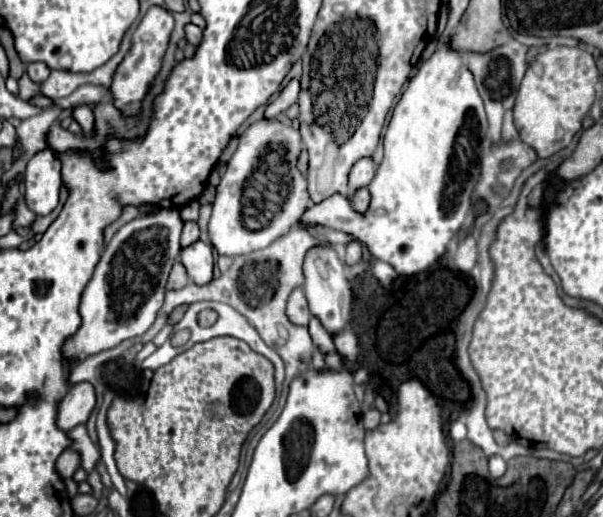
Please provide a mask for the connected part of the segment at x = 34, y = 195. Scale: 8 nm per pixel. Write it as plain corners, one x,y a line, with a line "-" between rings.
44,149
36,153
26,167
24,173
24,185
26,185
26,205
38,213
46,215
58,205
60,195
60,161
54,157
54,149

